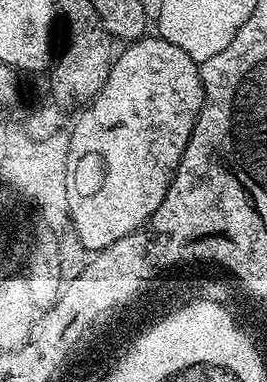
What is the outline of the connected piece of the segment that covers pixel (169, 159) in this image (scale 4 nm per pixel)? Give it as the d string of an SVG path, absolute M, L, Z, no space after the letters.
M159 36L137 38L136 41L129 41L124 48L125 50L121 54L119 51L115 55L106 84L98 92L98 96L79 111L80 119L77 120L76 127L71 127L70 130L69 154L66 160L66 197L69 205L71 229L74 232L76 230L77 240L88 249L88 252L104 250L110 244L114 244L114 240L122 240L122 236L133 234L135 230L141 229L151 218L158 208L158 204L162 204L162 200L170 188L172 178L182 160L182 152L192 135L196 118L200 115L200 109L204 106L204 89L200 79L200 67L194 59L186 56L186 52L182 52L182 48L170 44L166 39Z

